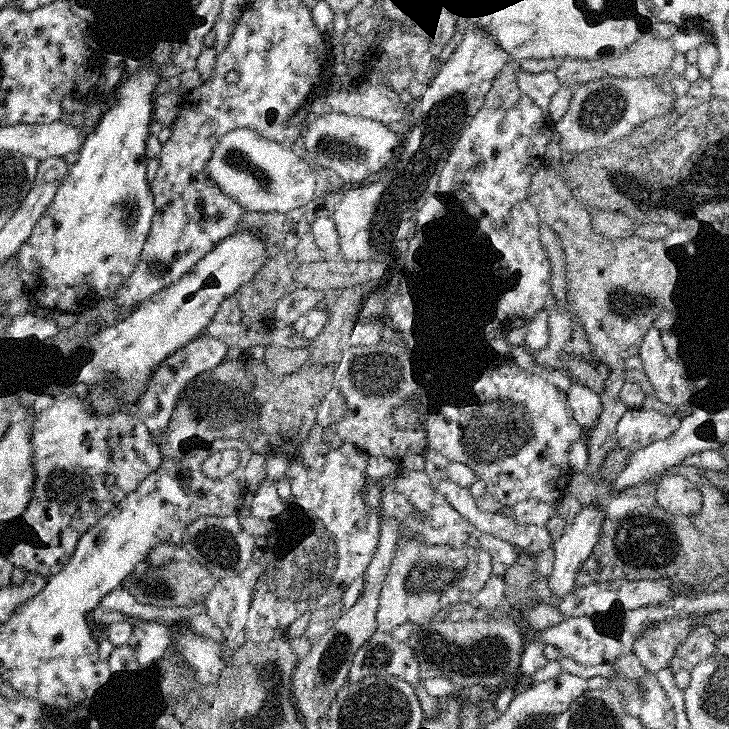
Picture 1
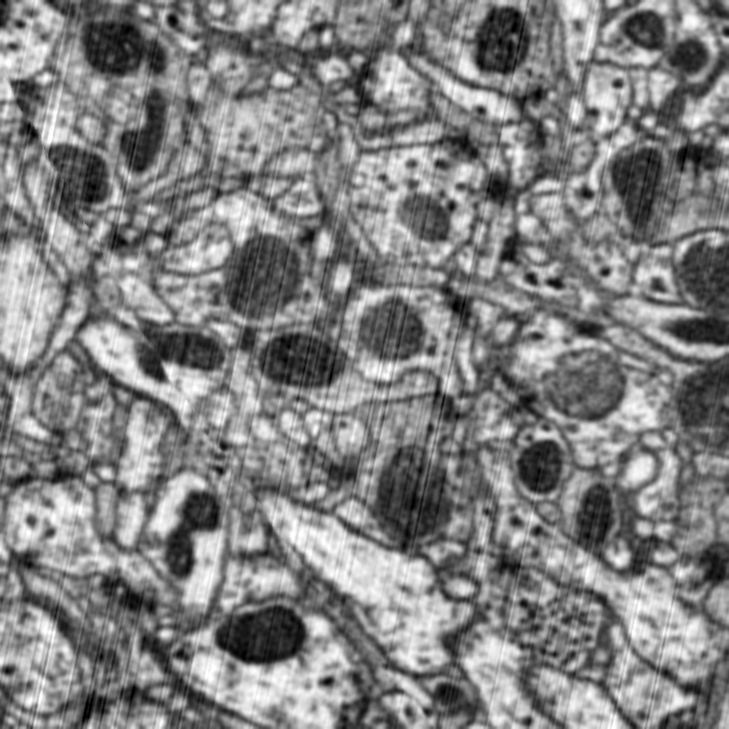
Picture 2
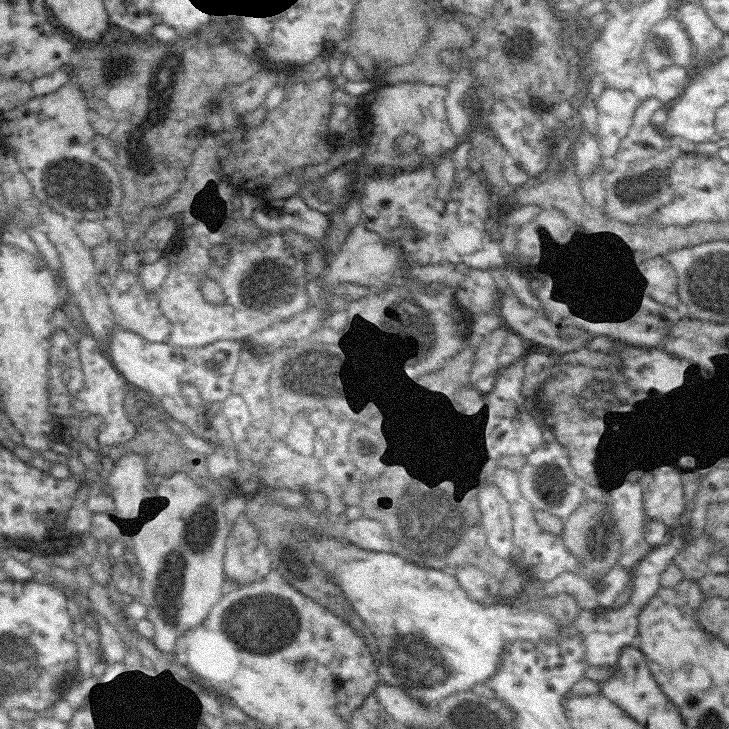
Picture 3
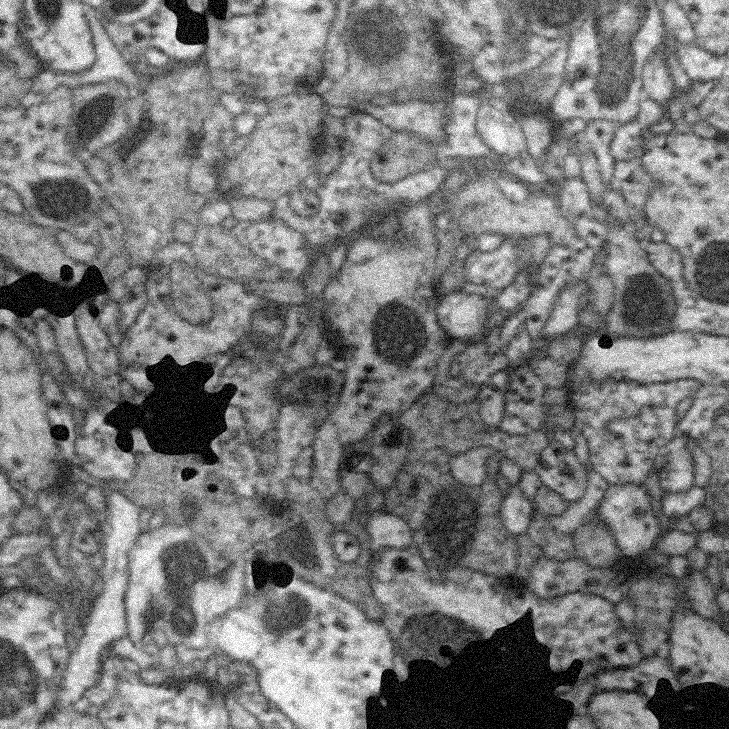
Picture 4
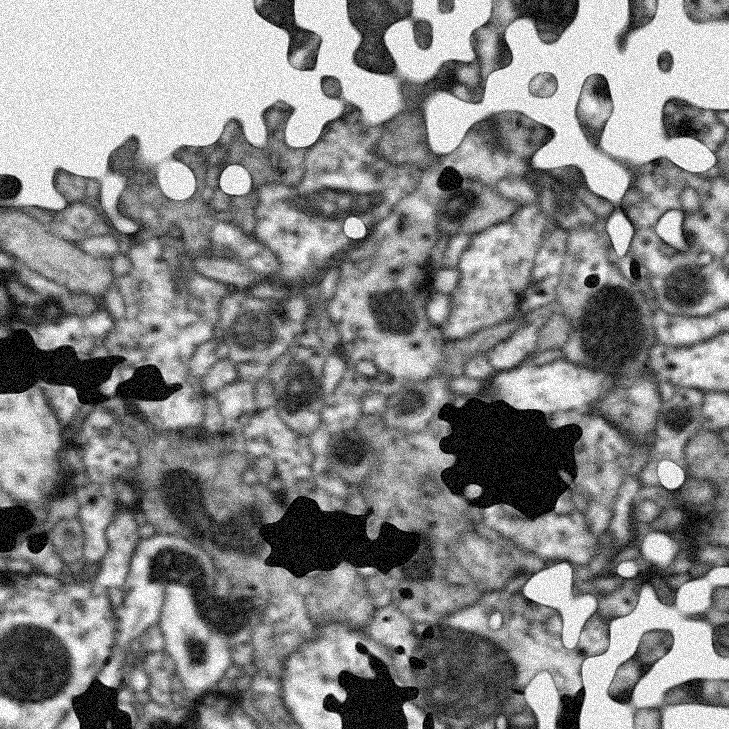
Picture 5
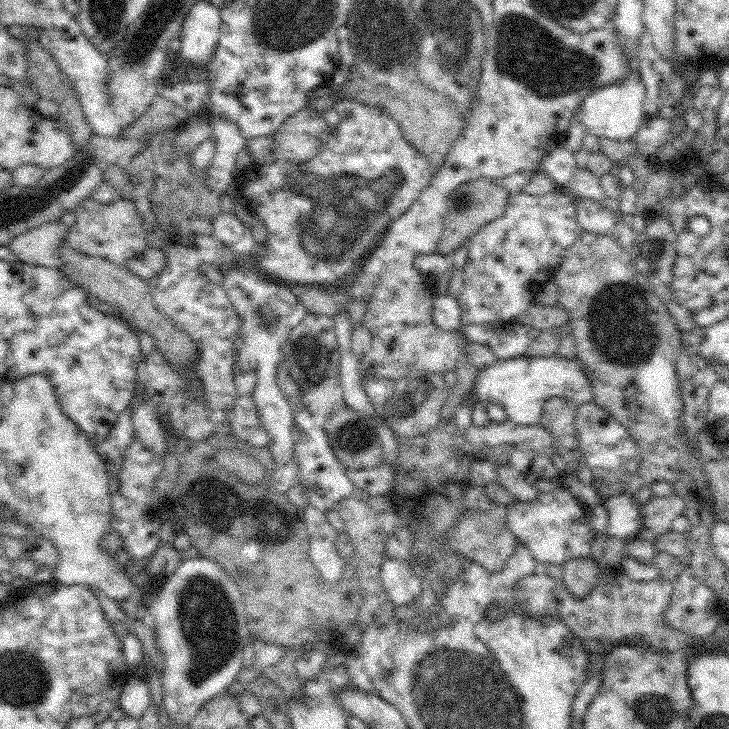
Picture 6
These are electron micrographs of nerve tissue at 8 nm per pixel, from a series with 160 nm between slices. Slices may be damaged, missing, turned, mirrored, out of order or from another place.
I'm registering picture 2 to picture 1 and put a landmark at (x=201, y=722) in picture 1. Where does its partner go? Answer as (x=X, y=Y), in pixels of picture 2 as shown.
(x=719, y=440)

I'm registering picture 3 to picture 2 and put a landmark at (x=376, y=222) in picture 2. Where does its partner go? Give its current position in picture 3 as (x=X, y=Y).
(x=384, y=234)

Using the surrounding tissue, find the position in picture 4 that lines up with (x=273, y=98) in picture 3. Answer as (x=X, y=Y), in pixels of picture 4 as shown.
(x=259, y=112)

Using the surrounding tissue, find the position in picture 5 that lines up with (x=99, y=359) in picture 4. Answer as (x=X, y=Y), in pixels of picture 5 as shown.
(x=92, y=347)

